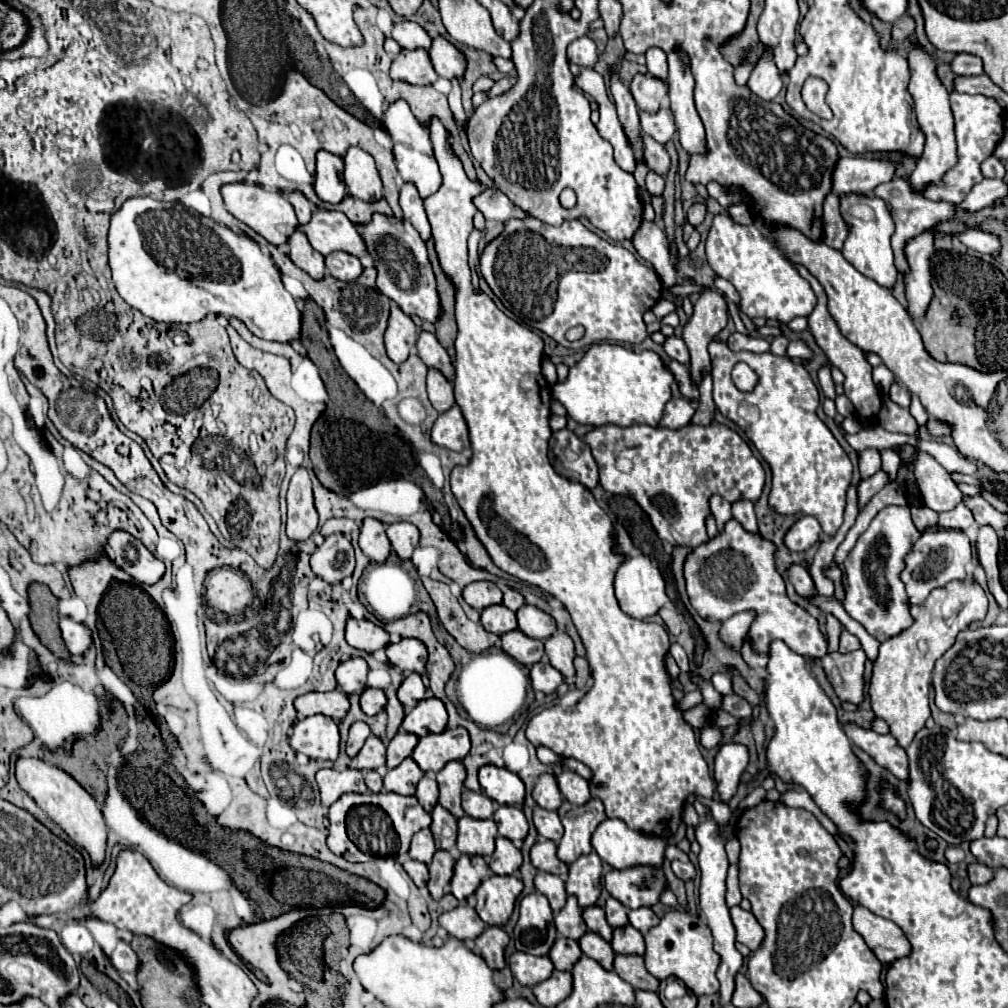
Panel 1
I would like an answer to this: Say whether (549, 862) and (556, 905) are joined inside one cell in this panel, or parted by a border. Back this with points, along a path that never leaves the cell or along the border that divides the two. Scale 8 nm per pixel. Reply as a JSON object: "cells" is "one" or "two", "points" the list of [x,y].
{"cells":"two","points":[[538,871],[549,872],[549,874],[555,874],[555,876],[559,876],[559,878],[562,878],[564,881]]}

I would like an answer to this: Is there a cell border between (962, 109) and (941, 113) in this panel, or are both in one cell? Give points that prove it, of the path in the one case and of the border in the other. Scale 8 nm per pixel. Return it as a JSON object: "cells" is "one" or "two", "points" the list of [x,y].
{"cells":"two","points":[[924,191],[931,186],[943,187],[945,174],[951,168],[954,168],[958,162],[951,95]]}

